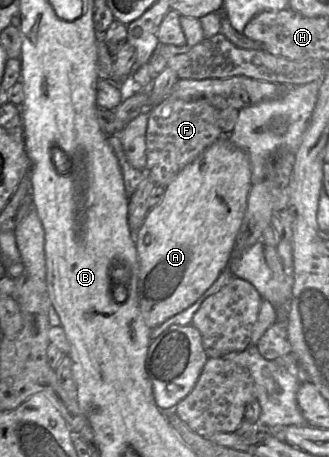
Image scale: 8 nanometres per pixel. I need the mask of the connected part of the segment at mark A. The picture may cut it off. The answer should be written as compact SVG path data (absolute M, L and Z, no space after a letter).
M224 136L185 166L166 186L162 201L149 210L134 237L139 261L139 307L150 329L194 304L228 267L247 210L251 186L251 164L247 153L233 145L229 136Z

